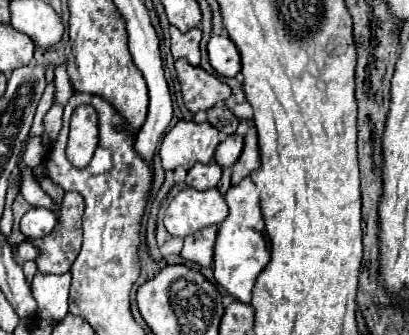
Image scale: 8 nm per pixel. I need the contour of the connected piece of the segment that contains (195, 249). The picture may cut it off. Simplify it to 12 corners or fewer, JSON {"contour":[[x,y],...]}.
{"contour":[[217,226],[185,238],[181,256],[199,266],[213,264]]}

